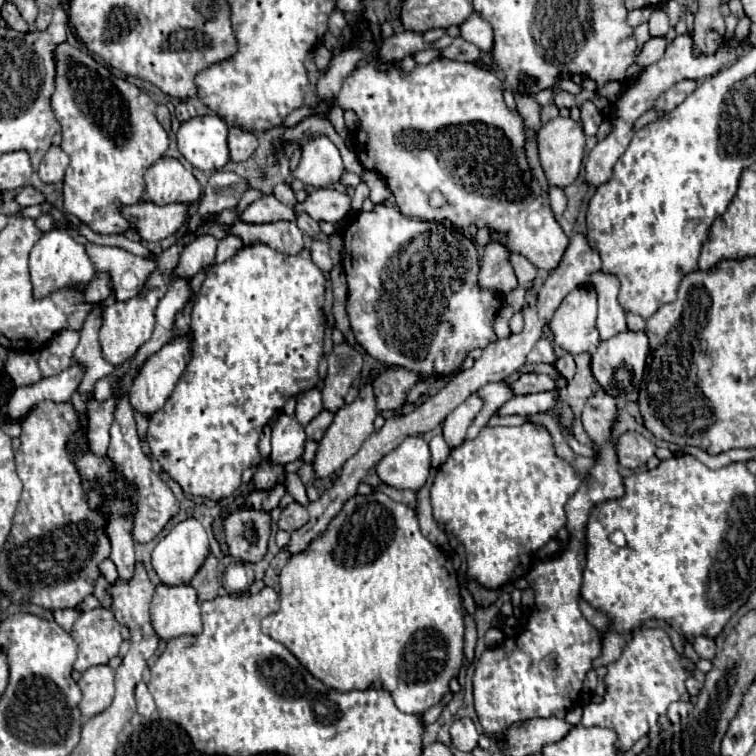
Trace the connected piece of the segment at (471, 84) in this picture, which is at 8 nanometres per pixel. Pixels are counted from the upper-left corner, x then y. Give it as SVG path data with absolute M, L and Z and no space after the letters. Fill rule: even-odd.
M375 57L357 67L343 81L337 105L341 109L353 109L359 117L355 153L365 169L379 173L387 181L403 215L423 221L451 223L459 229L477 225L507 233L507 245L511 251L527 257L537 269L557 269L569 239L555 221L549 199L543 197L539 183L529 171L523 151L523 119L507 109L503 93L499 91L499 77L493 71L475 63L437 59L429 65L417 65L413 71L405 73L401 63L381 61ZM435 189L439 189L447 199L441 209L433 209L429 205L429 193Z

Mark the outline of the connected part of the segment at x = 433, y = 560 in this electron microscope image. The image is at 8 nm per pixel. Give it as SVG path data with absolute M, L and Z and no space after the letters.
M371 493L371 495L355 495L349 499L343 507L343 511L331 521L327 527L327 533L313 541L307 551L293 555L287 565L281 571L281 609L261 621L261 629L271 639L283 643L299 661L309 669L309 673L317 679L321 679L327 687L337 691L351 691L351 689L387 689L391 691L395 705L405 713L425 713L429 707L437 705L439 699L449 691L449 681L459 675L461 659L463 659L463 601L459 595L459 583L457 573L451 563L451 559L435 547L427 537L423 537L419 529L419 521L415 511L409 505L397 503L389 499L383 493Z

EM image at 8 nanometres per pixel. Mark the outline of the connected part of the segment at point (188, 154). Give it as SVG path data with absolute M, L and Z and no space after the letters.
M197 115L181 123L177 145L181 155L199 171L221 171L229 159L229 127L219 115Z

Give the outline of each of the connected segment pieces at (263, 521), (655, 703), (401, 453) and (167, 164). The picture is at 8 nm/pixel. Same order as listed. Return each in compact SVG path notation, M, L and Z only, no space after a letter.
M241 507L225 519L225 541L229 555L241 561L261 561L267 553L271 515L251 507Z
M639 629L631 641L623 647L623 653L617 661L607 665L605 675L605 695L601 703L589 703L583 709L583 727L609 727L619 735L619 751L629 751L637 739L649 733L655 721L661 715L667 715L667 707L681 699L687 693L685 681L693 677L695 663L677 653L671 637L665 629Z
M419 435L407 437L397 449L377 463L375 471L389 487L417 491L425 485L431 473L429 445Z
M169 157L159 159L147 169L145 189L149 199L157 205L185 203L189 207L201 197L201 187L193 173L189 173L177 159Z

